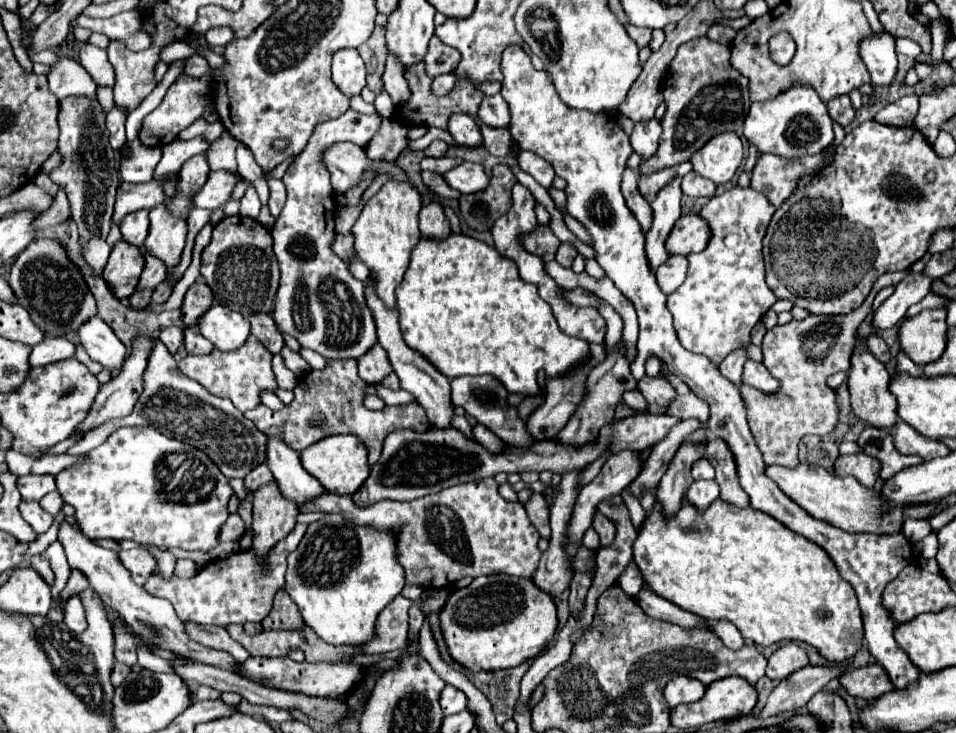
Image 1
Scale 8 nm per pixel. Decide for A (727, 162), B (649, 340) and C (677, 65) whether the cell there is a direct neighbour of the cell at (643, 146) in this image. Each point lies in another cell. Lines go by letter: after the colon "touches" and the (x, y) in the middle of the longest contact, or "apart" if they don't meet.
A: apart
B: touches (630, 144)
C: touches (658, 143)

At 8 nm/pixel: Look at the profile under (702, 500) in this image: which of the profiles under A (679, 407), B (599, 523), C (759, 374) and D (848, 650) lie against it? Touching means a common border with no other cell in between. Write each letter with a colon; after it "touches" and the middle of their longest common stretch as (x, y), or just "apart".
A: apart
B: apart
C: apart
D: touches (698, 509)

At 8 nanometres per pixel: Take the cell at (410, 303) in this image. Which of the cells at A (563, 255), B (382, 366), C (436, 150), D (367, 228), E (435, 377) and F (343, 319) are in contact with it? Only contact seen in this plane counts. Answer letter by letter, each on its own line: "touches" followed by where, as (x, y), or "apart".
A: apart
B: apart
C: apart
D: touches (403, 274)
E: touches (416, 351)
F: apart

